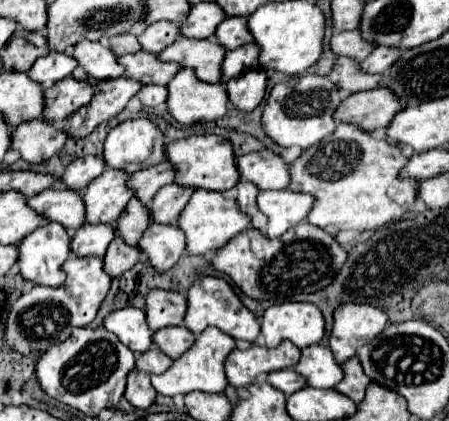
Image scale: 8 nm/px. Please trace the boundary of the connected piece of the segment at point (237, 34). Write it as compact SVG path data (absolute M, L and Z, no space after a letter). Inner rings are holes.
M231 16L225 18L223 24L219 24L215 32L219 44L223 44L227 50L235 50L243 44L249 44L253 40L251 30L247 28L247 18L245 16Z

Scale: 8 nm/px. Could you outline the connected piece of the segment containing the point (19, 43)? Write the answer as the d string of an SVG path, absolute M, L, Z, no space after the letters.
M19 26L13 38L1 50L3 70L27 72L27 68L31 68L31 64L47 52L49 52L49 44L43 34L29 32Z

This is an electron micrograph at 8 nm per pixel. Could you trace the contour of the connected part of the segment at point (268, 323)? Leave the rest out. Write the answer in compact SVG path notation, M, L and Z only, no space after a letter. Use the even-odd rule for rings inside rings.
M283 302L267 308L261 316L261 336L265 346L277 346L281 340L291 340L303 348L317 344L323 338L325 322L317 306L309 302Z

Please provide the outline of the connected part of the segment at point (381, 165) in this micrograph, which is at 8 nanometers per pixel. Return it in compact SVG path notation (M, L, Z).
M337 124L337 128L335 128L335 132L331 134L331 136L325 136L319 144L315 144L315 146L311 146L311 148L307 148L303 154L301 154L301 158L297 158L293 164L291 164L291 188L289 190L299 190L299 192L311 192L313 196L317 196L317 200L315 200L315 208L311 210L311 216L307 218L311 224L315 224L315 226L319 226L319 228L327 228L327 226L331 226L331 224L337 224L339 226L339 232L341 230L355 230L355 232L359 232L359 236L355 238L355 242L353 244L357 244L357 242L363 242L363 240L369 240L370 236L381 228L381 226L385 226L385 224L390 224L395 222L395 220L401 220L401 216L403 214L407 214L409 210L411 210L411 206L417 202L417 194L419 194L419 180L413 180L413 178L401 178L401 170L407 166L407 162L409 162L409 158L403 154L403 150L397 146L397 144L391 144L389 140L385 140L385 138L373 138L371 136L371 132L367 132L367 130L363 130L363 128L359 128L357 124Z

